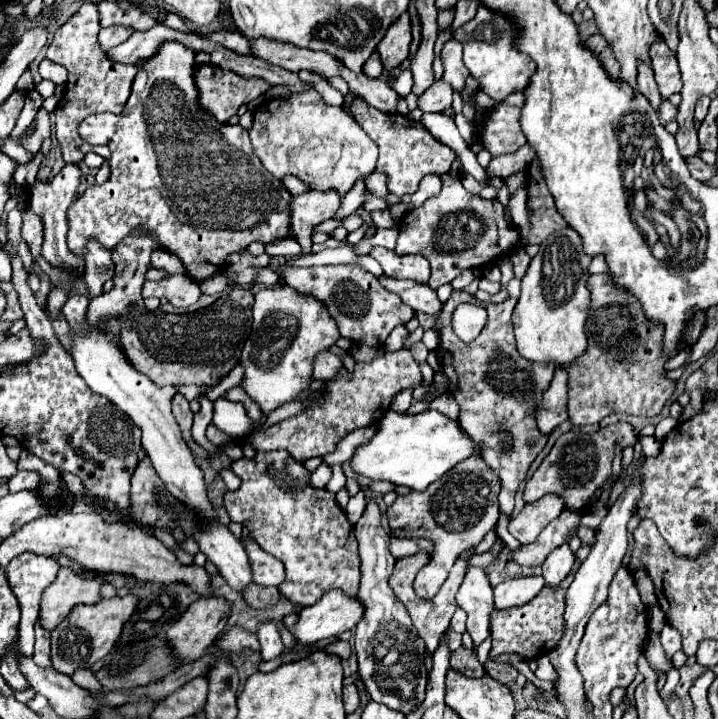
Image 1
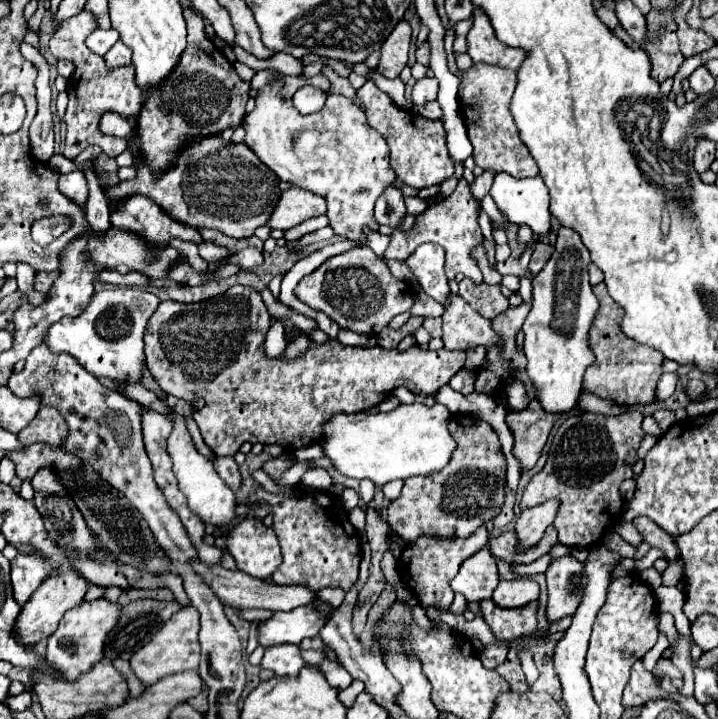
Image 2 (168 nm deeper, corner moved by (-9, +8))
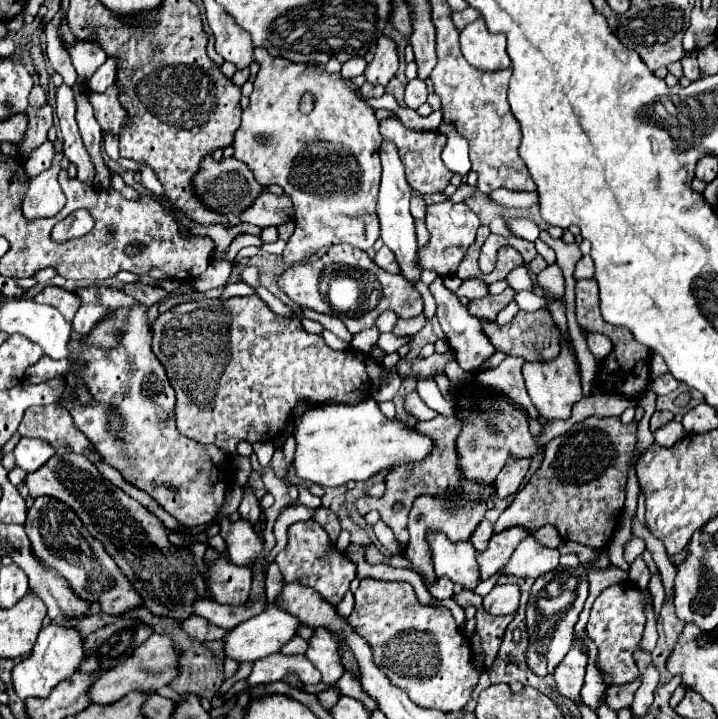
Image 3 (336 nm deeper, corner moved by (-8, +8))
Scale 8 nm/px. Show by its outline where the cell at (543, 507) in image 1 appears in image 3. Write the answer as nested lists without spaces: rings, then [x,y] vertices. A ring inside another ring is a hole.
[[[513,527],[507,529],[507,531],[501,531],[499,535],[493,535],[493,539],[487,545],[487,549],[477,555],[477,563],[479,563],[479,571],[481,571],[481,581],[485,581],[491,575],[495,575],[511,559],[515,547],[527,535],[529,535],[527,531],[513,529]]]

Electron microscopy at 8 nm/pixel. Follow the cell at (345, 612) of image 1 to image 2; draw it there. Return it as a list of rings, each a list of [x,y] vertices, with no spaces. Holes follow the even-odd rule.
[[[318,601],[314,605],[296,607],[286,613],[274,613],[272,619],[264,621],[260,627],[260,645],[270,647],[276,643],[294,643],[298,645],[304,637],[316,637],[320,629],[328,623],[334,607],[330,603]]]

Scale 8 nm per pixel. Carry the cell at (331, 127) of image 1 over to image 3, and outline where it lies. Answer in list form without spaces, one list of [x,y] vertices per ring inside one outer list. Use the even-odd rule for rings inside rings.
[[[263,47],[255,49],[255,61],[259,61],[261,69],[251,93],[251,105],[243,111],[241,127],[235,131],[233,157],[253,171],[257,183],[263,189],[269,185],[281,185],[293,201],[295,231],[283,251],[285,263],[301,263],[311,253],[337,243],[349,243],[363,251],[373,247],[373,243],[379,239],[379,221],[375,217],[375,209],[381,181],[381,163],[377,151],[383,139],[379,133],[375,109],[369,107],[349,85],[345,85],[341,73],[327,73],[315,65],[291,63],[283,57],[271,57]],[[303,93],[311,93],[315,97],[315,107],[307,115],[299,111]],[[257,135],[263,135],[265,141],[259,143]]]

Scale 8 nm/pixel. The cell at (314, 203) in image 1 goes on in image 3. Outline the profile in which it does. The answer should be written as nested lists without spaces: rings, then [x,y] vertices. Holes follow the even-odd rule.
[[[263,191],[245,211],[239,213],[239,219],[243,223],[253,223],[257,227],[281,225],[293,219],[291,199],[287,199],[287,195],[275,197],[269,191]]]

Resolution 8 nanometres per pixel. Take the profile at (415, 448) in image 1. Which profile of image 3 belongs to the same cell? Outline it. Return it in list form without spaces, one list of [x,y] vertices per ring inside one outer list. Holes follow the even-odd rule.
[[[371,397],[357,405],[329,403],[315,407],[313,411],[295,417],[293,425],[295,455],[291,465],[295,475],[323,487],[339,487],[347,481],[367,481],[383,469],[391,469],[399,463],[415,463],[431,451],[431,439],[401,425],[397,419],[387,419]]]

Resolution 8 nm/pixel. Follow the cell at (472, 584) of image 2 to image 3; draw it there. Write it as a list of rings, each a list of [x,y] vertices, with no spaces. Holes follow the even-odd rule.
[[[427,531],[425,539],[431,547],[433,567],[437,575],[447,575],[453,583],[473,589],[479,583],[479,565],[475,563],[475,547],[469,541],[453,543],[441,531]]]

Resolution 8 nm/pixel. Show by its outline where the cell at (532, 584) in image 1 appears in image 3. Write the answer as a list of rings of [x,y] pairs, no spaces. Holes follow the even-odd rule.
[[[495,585],[487,597],[483,597],[483,609],[491,615],[509,615],[519,607],[517,585]]]

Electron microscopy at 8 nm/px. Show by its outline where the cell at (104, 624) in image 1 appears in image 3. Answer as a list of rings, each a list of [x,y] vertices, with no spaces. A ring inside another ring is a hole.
[[[55,623],[43,627],[31,655],[25,657],[11,671],[13,689],[15,689],[17,697],[19,699],[27,699],[27,697],[45,699],[57,683],[61,683],[63,679],[71,677],[77,671],[83,657],[85,657],[85,653],[83,653],[83,637],[79,635],[79,631],[75,631],[73,627],[59,627]]]

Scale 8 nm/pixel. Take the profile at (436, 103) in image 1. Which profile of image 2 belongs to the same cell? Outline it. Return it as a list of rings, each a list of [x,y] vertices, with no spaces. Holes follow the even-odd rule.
[[[424,77],[424,79],[416,81],[414,91],[412,91],[412,101],[414,101],[416,105],[424,105],[424,103],[436,101],[438,89],[440,89],[440,87],[438,87],[438,83],[436,83],[436,77],[432,77],[432,79]]]

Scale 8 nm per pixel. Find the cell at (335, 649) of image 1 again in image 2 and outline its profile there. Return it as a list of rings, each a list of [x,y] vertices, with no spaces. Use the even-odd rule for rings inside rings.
[[[326,648],[321,650],[301,650],[301,656],[308,664],[317,666],[325,659],[325,652]]]

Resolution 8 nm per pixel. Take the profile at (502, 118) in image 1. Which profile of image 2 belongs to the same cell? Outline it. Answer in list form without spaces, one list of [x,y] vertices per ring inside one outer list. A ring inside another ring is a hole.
[[[480,63],[464,73],[458,97],[460,97],[460,107],[468,129],[468,137],[474,147],[476,165],[480,165],[482,169],[492,169],[496,173],[506,171],[514,177],[534,177],[538,175],[538,165],[530,155],[528,147],[524,147],[516,123],[510,115],[510,101],[516,83],[518,83],[516,71],[502,69],[502,67],[494,71],[492,65]]]

